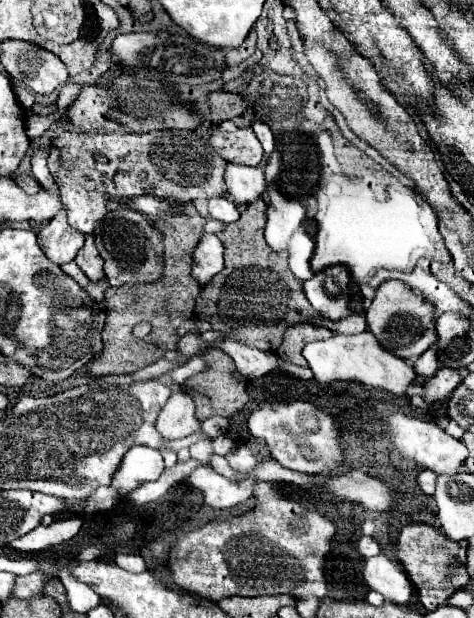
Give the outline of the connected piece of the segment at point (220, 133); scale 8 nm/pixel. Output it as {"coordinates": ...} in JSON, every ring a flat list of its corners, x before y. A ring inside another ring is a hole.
{"coordinates":[[232,120,220,122,208,142,226,162,232,164,258,166,264,156,252,128,240,128]]}

